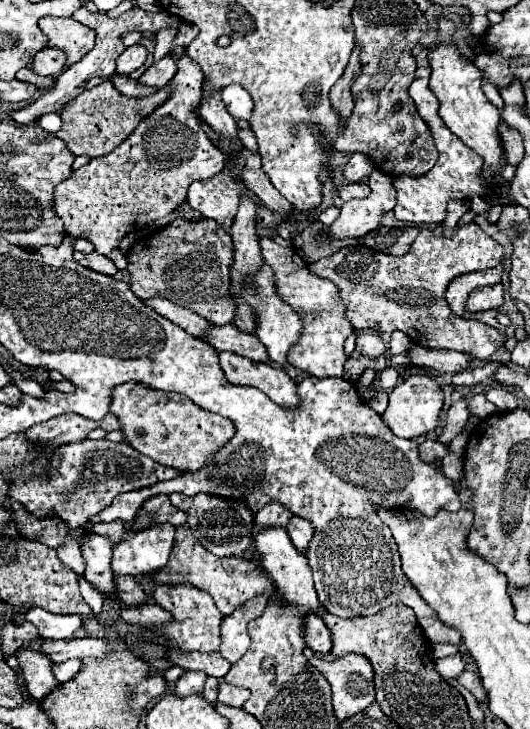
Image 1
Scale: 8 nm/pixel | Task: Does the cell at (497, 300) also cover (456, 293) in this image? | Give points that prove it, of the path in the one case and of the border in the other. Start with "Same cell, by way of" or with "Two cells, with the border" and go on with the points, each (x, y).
Two cells, with the border (466, 309), (467, 298), (469, 298), (469, 294), (471, 294), (473, 290), (501, 283)

